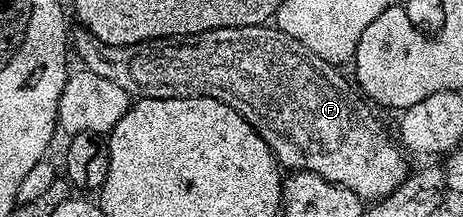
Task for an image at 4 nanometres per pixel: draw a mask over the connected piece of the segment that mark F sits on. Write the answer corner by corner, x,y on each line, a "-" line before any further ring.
275,25
223,27
222,29
210,29
206,33
198,33
197,35
175,35
173,39
147,39
134,45
106,45
102,41
98,41
98,37
94,37
94,33
76,29
71,32
70,47
75,58
77,55
84,62
81,64
87,70
98,73
98,77
106,77
106,81
114,81
114,85
126,89
126,93
136,99
197,99
198,97
206,97
230,105
230,109
234,109
234,113
241,115
258,132
262,141
266,141
266,145
272,150
272,155
281,168
287,169
289,167
287,170
292,173
297,171
314,173
334,185
342,185
346,189
350,189
350,193
354,193
361,201
384,199
390,193
397,191
410,174
410,166
408,167
407,161
400,156
401,148
397,146
394,139
394,144
392,144
391,137
384,132
383,125
376,120
375,113
377,114
377,112
365,102
361,92
350,82
349,76
347,79
340,72
343,70
339,66
322,61
322,57
310,53
310,49
306,49
306,45
294,41
294,37
286,37
286,33
282,33

